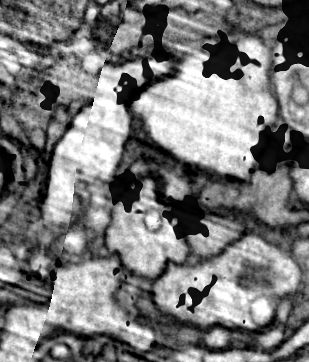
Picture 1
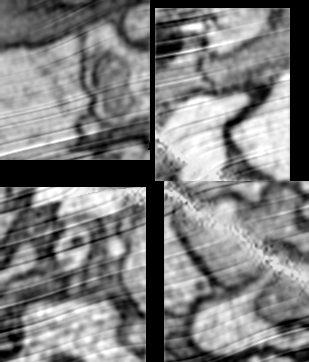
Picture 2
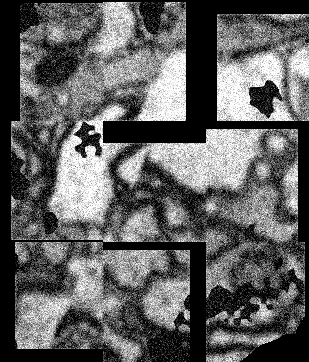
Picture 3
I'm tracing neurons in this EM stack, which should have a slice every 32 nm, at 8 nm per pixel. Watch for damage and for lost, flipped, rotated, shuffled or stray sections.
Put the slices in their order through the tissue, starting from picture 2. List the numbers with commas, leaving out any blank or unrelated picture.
2, 3, 1

